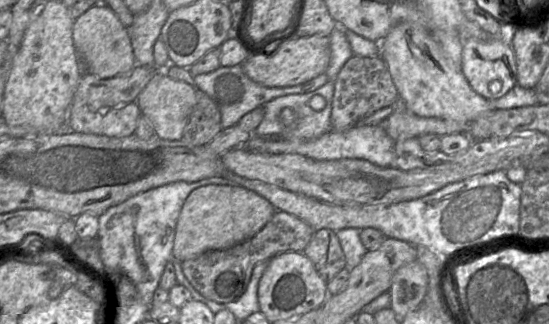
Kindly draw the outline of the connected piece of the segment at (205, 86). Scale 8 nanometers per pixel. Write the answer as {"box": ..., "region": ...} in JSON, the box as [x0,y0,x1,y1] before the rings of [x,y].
{"box":[193,64,328,129],"region":[[[242,64],[232,67],[220,66],[213,72],[199,74],[193,78],[199,90],[206,93],[218,105],[221,114],[222,129],[237,125],[245,114],[263,106],[265,103],[277,97],[293,94],[306,94],[322,87],[328,82],[327,74],[323,73],[309,82],[297,86],[283,88],[265,87],[247,77],[243,71]]]}

